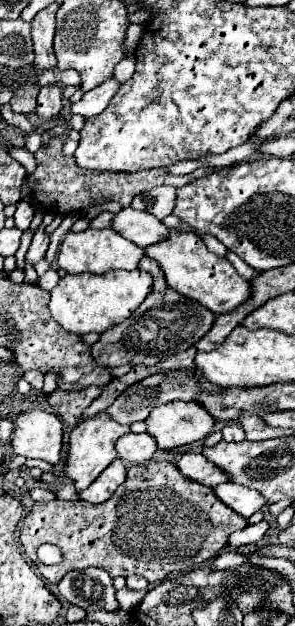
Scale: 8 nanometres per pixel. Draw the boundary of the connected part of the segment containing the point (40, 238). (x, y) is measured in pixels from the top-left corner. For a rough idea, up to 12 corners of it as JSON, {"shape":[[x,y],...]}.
{"shape":[[45,214],[39,230],[33,236],[27,260],[37,264],[45,258],[51,236],[45,228],[53,216]]}

